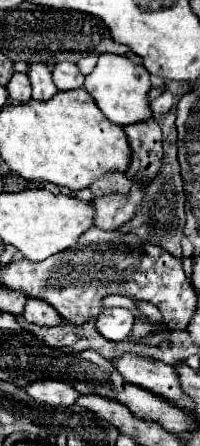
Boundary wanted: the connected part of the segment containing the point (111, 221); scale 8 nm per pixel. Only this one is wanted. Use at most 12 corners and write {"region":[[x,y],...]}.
{"region":[[132,182],[128,194],[94,198],[96,226],[118,230],[134,218],[146,182]]}

